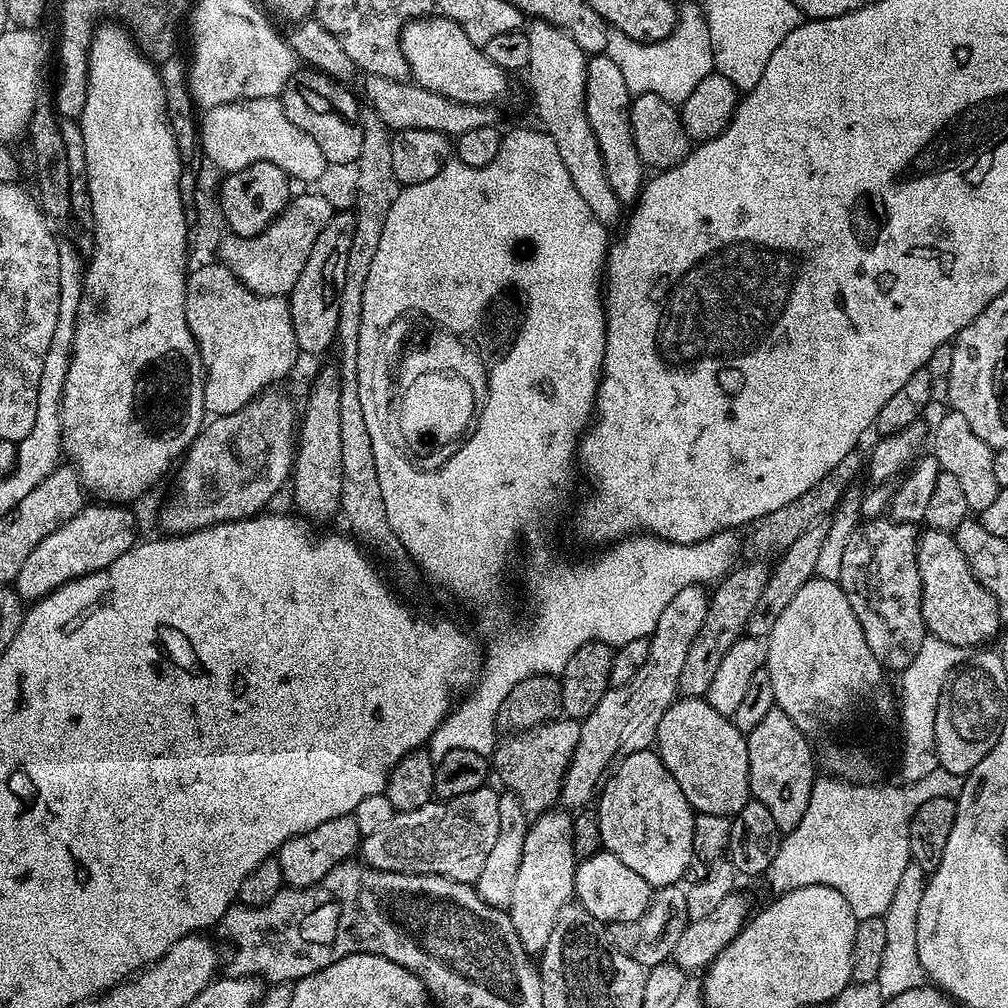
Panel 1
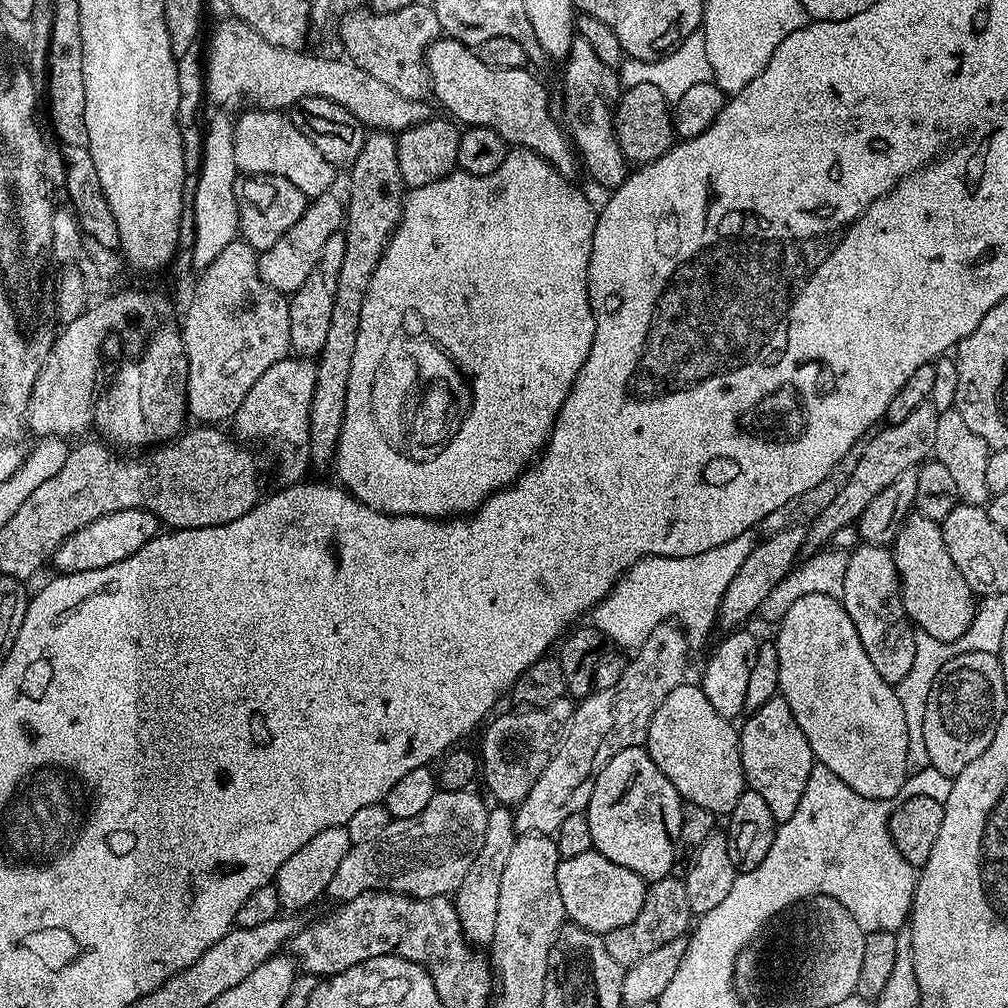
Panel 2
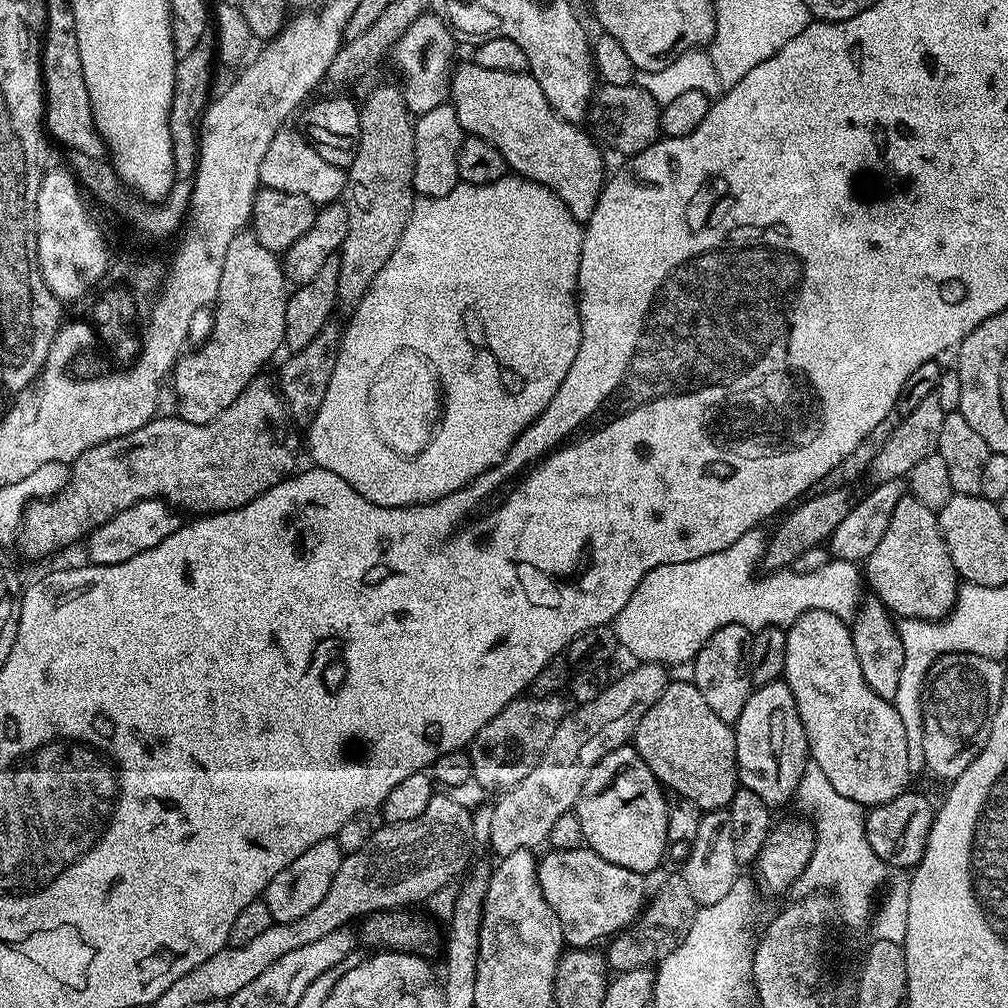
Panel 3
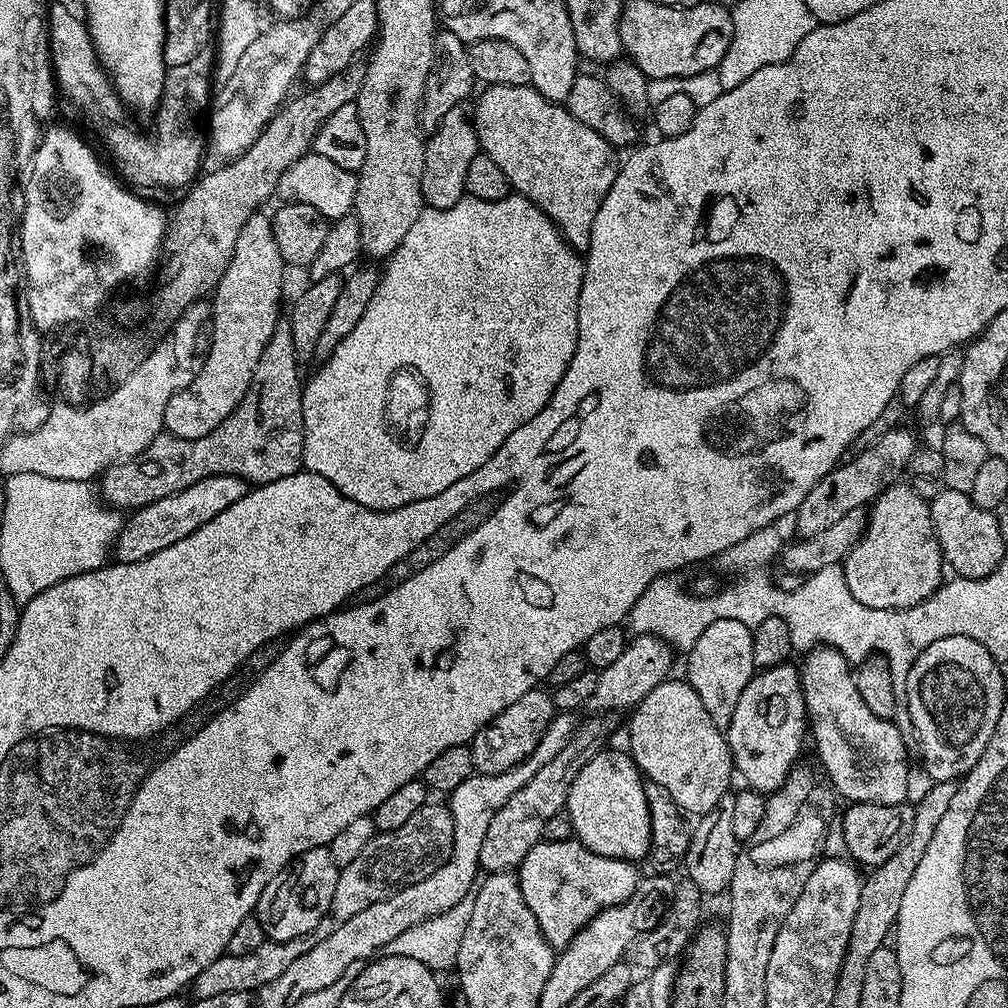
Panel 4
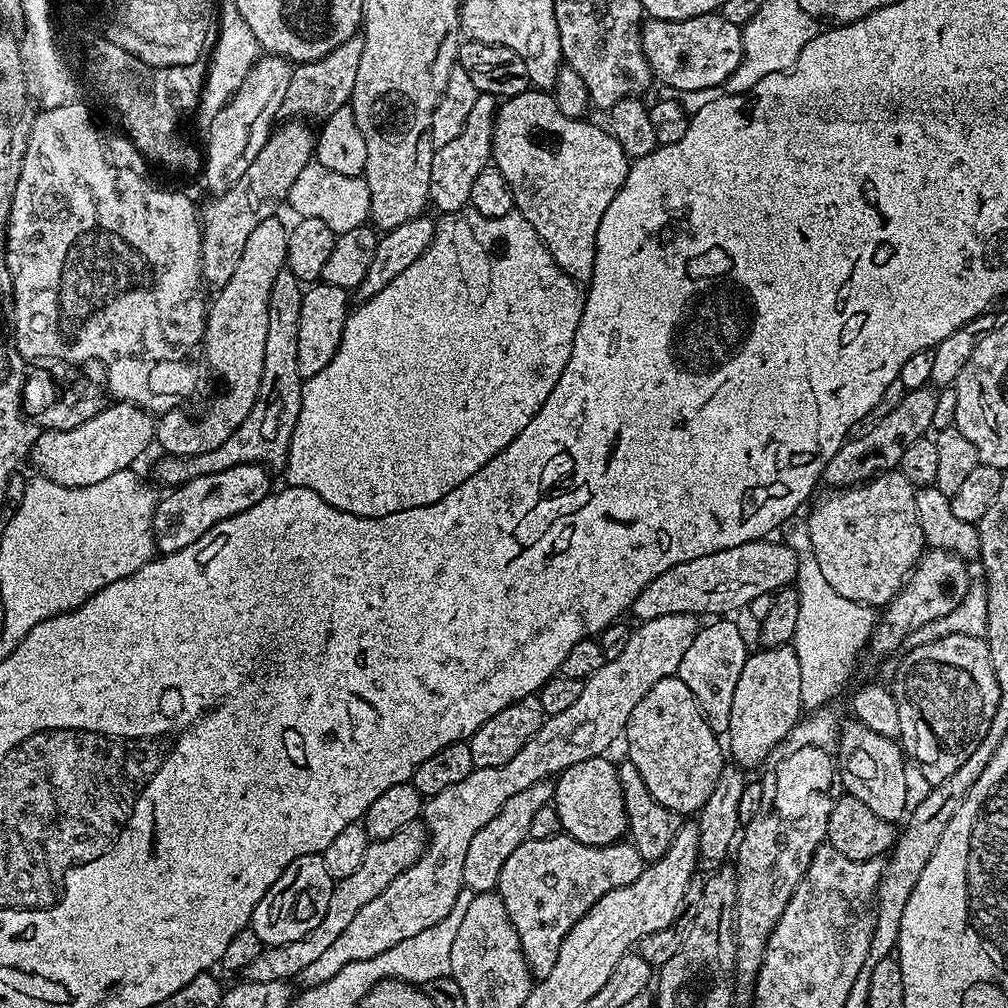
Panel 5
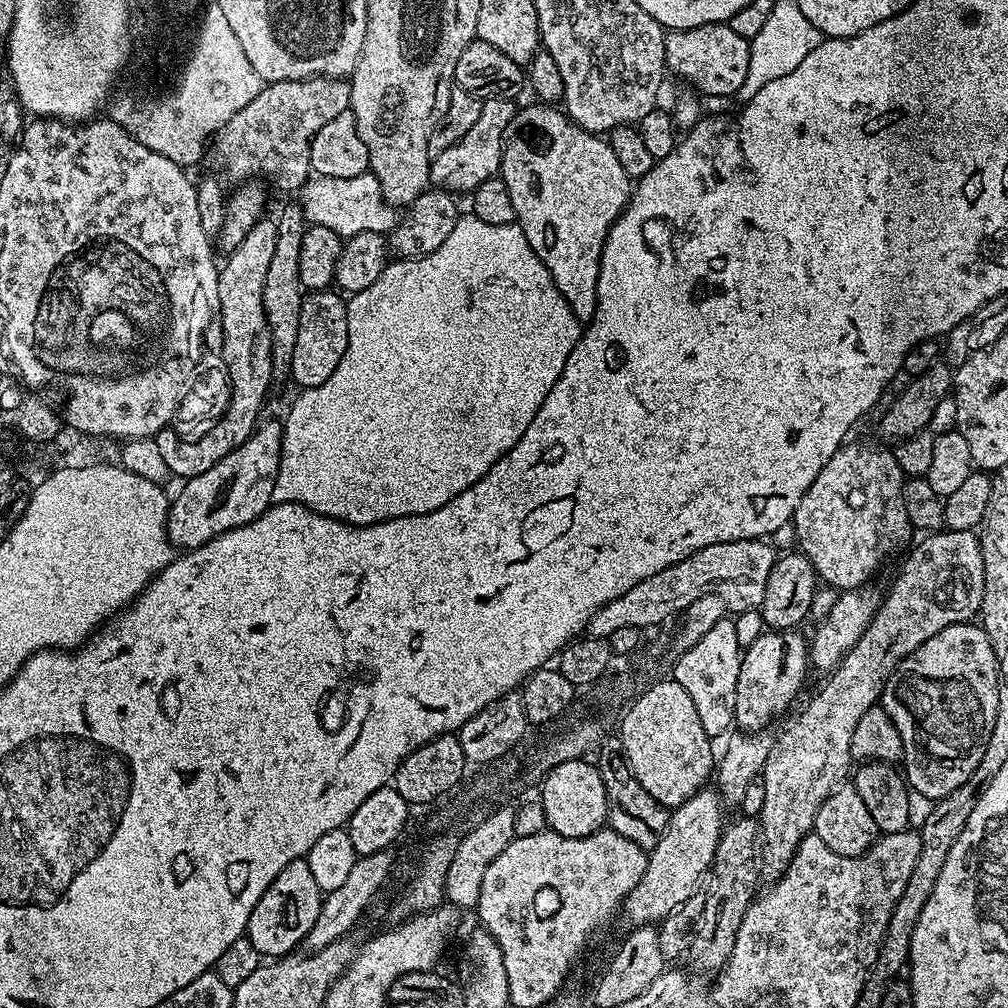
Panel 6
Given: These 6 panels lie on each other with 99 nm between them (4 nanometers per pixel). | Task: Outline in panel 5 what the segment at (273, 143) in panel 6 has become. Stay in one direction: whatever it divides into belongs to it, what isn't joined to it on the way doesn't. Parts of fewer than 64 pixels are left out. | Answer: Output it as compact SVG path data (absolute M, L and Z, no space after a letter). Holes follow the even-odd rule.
M363 35L351 36L342 46L330 50L322 58L309 64L297 64L293 67L290 87L282 102L281 113L288 118L323 118L334 114L334 110L345 107L351 101L354 82L358 75L358 61L362 58Z

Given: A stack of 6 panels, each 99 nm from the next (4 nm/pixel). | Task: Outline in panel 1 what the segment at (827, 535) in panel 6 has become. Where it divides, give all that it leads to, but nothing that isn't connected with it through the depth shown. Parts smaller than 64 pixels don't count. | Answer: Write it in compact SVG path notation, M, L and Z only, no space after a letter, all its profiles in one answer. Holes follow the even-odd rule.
M925 527L919 533L916 542L916 557L918 558L918 572L922 578L922 618L925 629L935 639L969 650L987 645L984 643L1000 628L1002 605L976 581L962 550L958 550L955 535Z

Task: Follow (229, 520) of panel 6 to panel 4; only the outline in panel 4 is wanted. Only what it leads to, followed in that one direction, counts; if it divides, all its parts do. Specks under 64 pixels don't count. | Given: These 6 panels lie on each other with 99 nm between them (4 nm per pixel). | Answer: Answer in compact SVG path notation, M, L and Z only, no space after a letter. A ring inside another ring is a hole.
M211 476L178 494L158 498L158 502L150 502L144 508L135 509L129 515L132 517L123 521L116 536L115 559L122 564L138 562L142 558L150 558L150 554L158 554L158 550L166 550L166 546L174 546L174 542L182 542L186 534L194 534L194 530L206 526L210 518L218 518L226 506L234 506L234 502L238 502L238 498L249 491L249 485L237 476Z

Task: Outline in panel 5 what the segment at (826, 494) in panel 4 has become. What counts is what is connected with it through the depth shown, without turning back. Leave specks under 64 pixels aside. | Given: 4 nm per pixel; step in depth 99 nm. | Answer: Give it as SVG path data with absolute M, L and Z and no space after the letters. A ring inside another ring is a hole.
M932 386L907 389L898 407L890 414L879 417L869 432L845 440L838 454L826 462L823 483L832 484L828 486L859 486L886 472L899 469L904 448L910 446L910 442L925 439L933 431L934 409L938 403L936 394L937 389Z

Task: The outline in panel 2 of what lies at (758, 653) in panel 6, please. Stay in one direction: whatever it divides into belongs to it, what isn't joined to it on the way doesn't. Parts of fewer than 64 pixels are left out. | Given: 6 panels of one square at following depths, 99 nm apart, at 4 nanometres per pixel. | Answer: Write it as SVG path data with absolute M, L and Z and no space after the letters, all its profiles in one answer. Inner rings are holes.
M779 694L770 698L766 706L754 710L747 719L738 728L744 783L770 806L770 814L774 814L777 825L784 824L786 818L798 810L802 790L806 790L806 778L810 778L814 766L810 742L806 742L806 734L802 734L798 722L794 722L794 714L790 714L790 706Z

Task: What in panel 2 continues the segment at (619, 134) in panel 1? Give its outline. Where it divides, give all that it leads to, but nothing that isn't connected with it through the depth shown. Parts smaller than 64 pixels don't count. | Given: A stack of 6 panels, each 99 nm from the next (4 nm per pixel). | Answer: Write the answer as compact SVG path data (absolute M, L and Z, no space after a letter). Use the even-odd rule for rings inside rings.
M576 38L572 42L572 51L563 61L564 67L564 112L572 121L566 124L567 131L578 151L582 168L596 184L605 190L622 186L630 171L630 161L622 154L614 130L612 118L617 100L620 99L622 85L617 69L606 66L590 42Z

